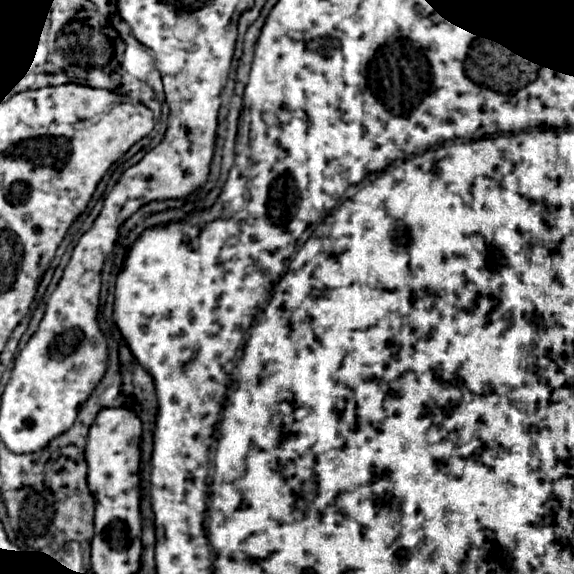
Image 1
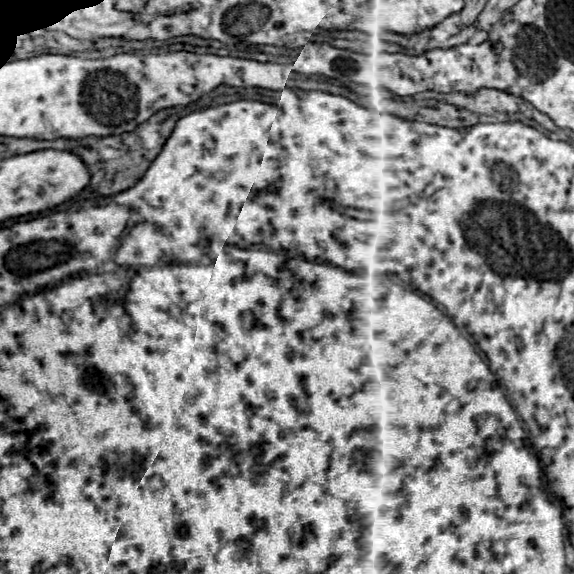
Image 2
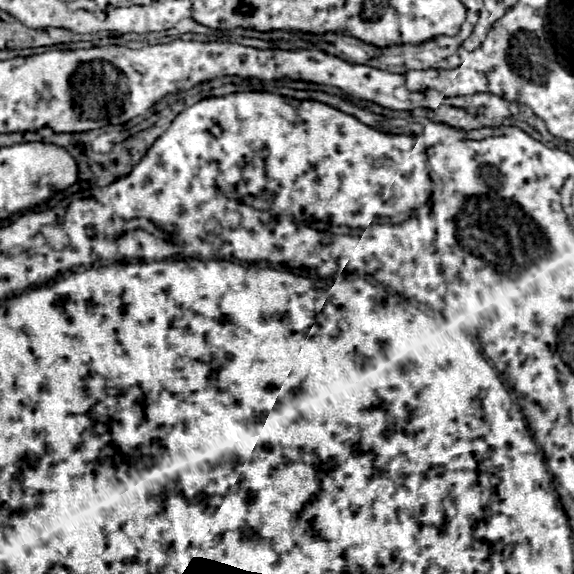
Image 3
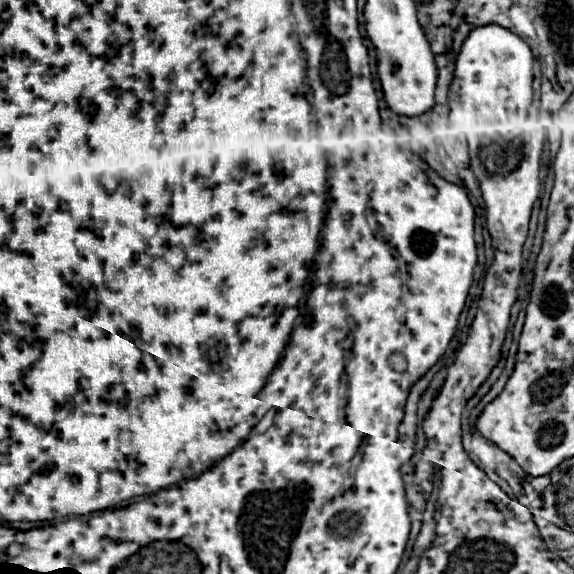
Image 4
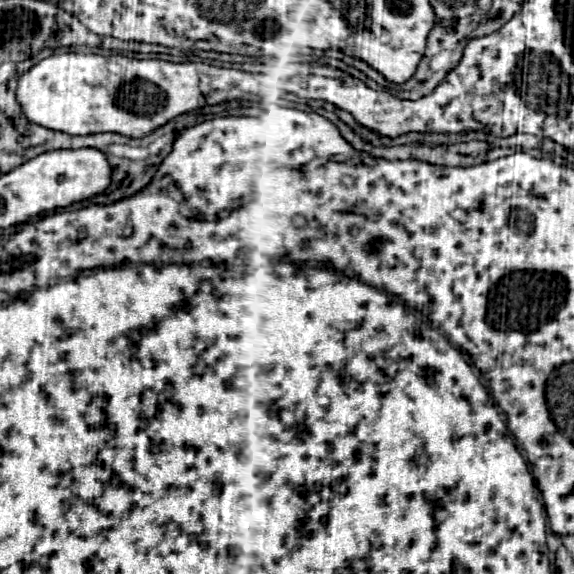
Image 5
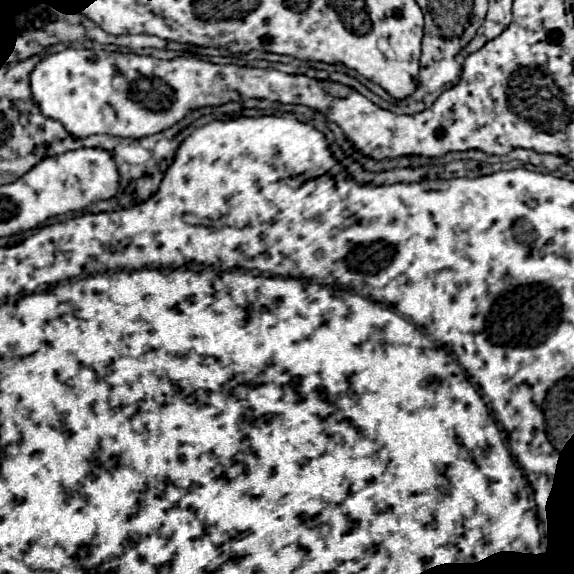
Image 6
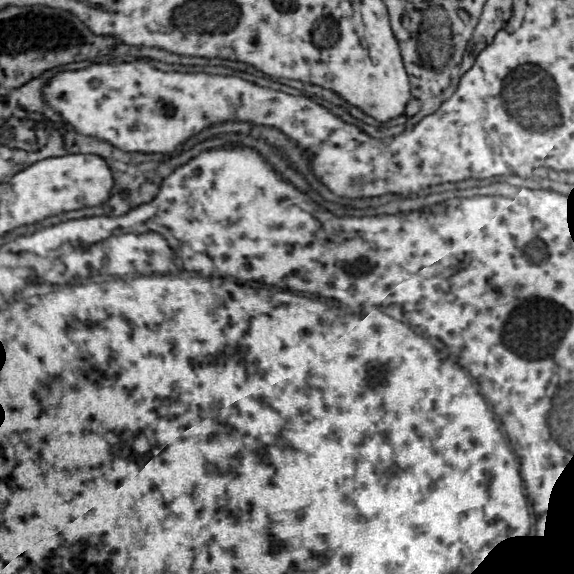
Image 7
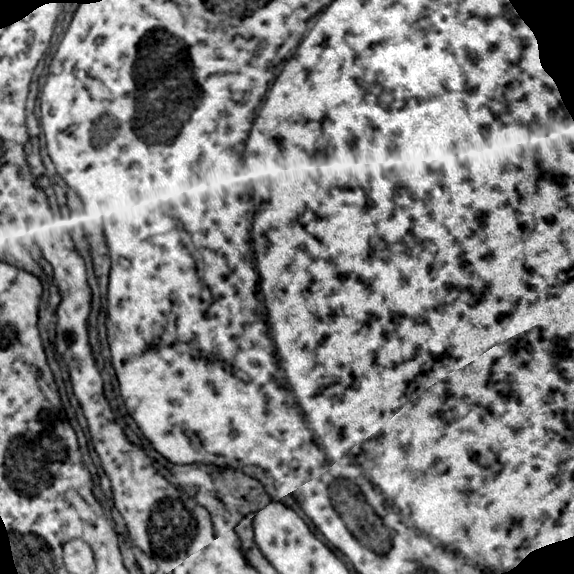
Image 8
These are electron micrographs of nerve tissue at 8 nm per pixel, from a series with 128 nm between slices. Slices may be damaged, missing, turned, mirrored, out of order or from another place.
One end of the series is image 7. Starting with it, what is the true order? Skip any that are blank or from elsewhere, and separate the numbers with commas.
7, 1, 6, 5, 4, 8, 2, 3

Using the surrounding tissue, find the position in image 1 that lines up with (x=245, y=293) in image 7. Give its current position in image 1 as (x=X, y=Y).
(x=274, y=319)

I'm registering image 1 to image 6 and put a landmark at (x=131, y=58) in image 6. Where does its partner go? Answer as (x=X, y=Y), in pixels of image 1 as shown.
(x=22, y=358)

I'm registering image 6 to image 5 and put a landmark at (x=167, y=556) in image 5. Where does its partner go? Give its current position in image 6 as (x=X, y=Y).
(x=169, y=548)

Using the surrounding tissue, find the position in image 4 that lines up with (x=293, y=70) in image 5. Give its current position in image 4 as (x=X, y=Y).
(x=492, y=319)

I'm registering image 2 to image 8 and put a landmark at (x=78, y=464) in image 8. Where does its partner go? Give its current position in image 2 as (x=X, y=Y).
(x=212, y=41)

